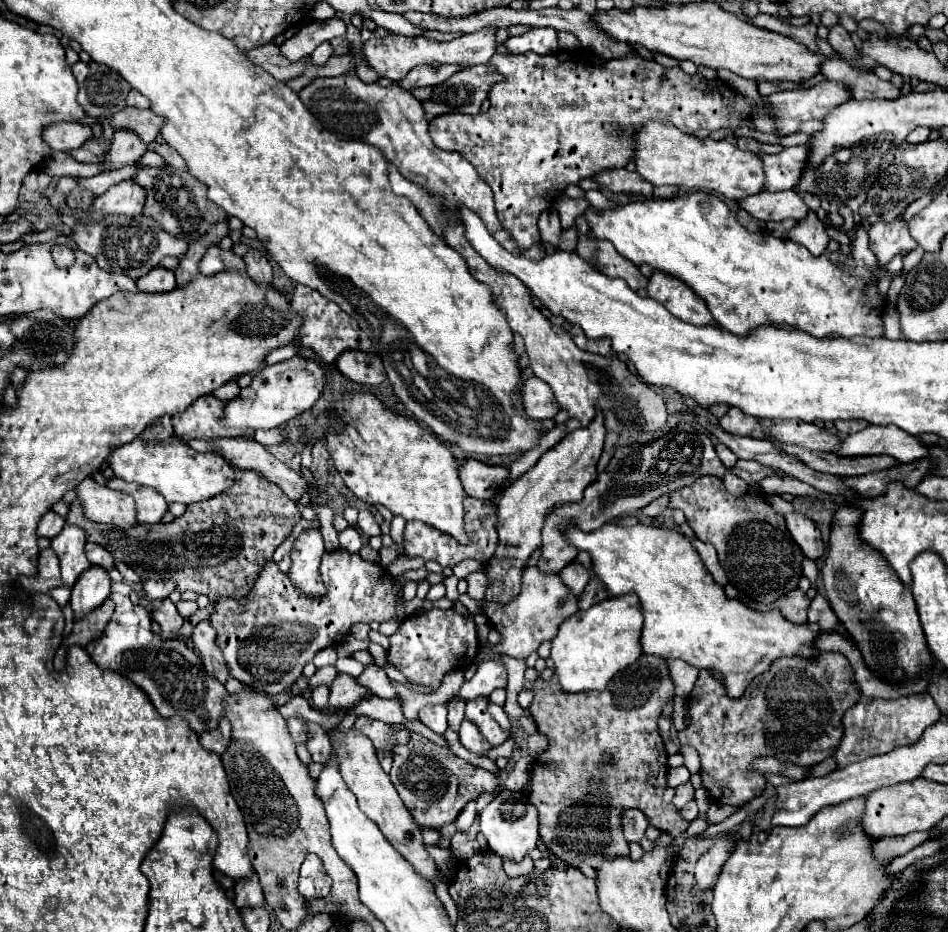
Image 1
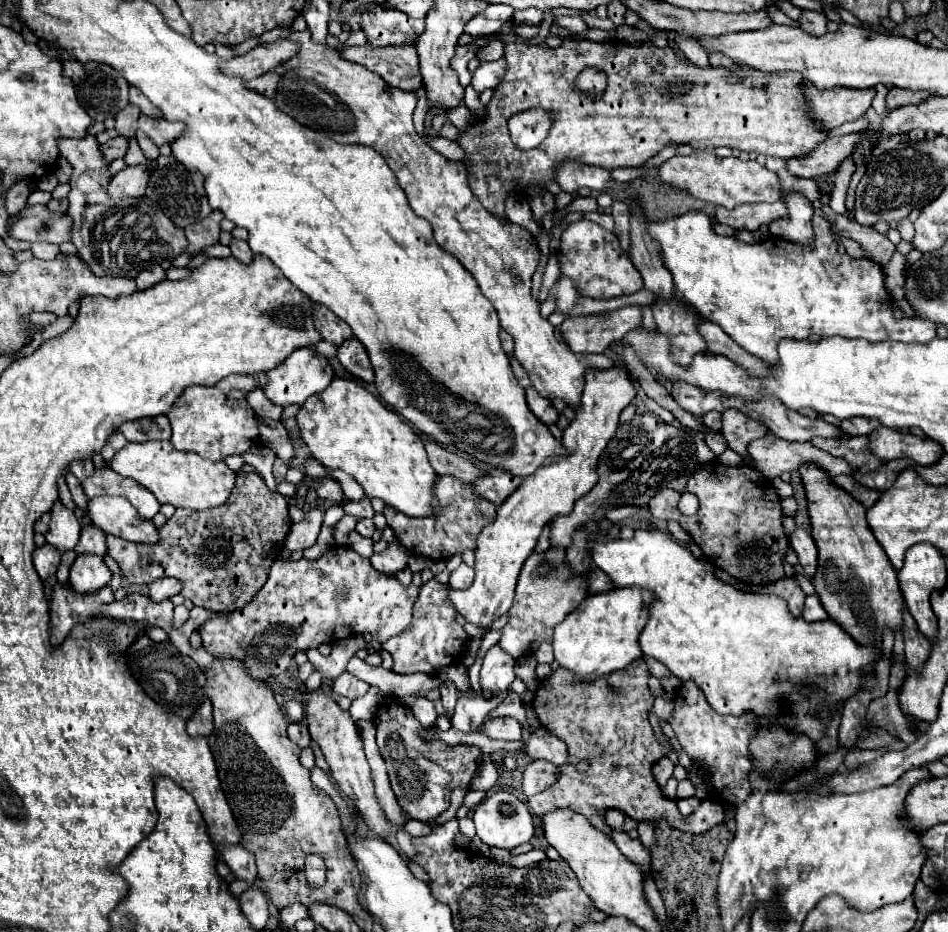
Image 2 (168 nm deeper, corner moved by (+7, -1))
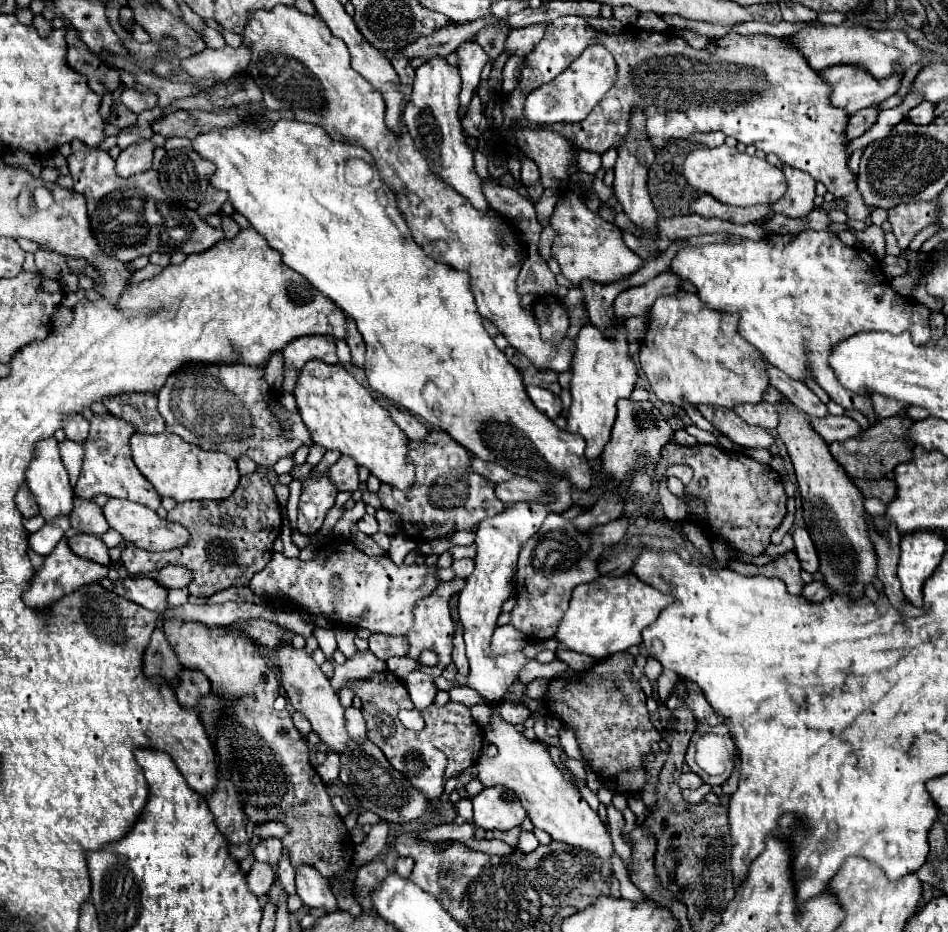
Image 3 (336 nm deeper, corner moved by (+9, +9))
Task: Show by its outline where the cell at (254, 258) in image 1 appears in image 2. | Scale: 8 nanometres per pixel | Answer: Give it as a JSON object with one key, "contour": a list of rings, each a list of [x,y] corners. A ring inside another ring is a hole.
{"contour":[[[232,239],[230,241],[230,251],[242,263],[250,263],[252,261],[252,255],[254,255],[252,249],[248,247],[248,243],[246,241],[240,241],[240,239]]]}

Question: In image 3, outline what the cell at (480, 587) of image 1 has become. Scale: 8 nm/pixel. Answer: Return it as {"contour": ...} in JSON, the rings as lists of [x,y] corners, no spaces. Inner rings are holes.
{"contour":[[[460,559],[460,561],[454,561],[454,563],[452,563],[452,569],[454,569],[456,577],[466,579],[466,577],[472,573],[472,569],[474,569],[474,559]]]}

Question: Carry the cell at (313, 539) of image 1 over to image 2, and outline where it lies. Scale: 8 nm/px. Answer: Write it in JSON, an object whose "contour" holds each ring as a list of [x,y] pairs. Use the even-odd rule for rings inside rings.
{"contour":[[[312,507],[306,511],[306,517],[300,523],[294,523],[290,527],[290,533],[286,537],[286,549],[298,551],[298,549],[308,549],[316,543],[316,537],[320,533],[324,521],[324,511],[320,507]]]}

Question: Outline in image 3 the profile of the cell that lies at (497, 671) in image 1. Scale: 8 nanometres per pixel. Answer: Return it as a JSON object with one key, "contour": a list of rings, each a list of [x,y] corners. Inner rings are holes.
{"contour":[[[498,627],[492,635],[490,649],[494,655],[504,655],[504,653],[514,653],[526,645],[526,637],[520,631],[514,631],[514,627]]]}

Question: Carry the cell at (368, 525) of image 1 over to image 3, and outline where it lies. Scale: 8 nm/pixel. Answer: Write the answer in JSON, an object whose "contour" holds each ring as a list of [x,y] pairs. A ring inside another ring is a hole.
{"contour":[[[364,515],[358,523],[358,529],[362,531],[362,533],[366,533],[366,535],[372,535],[372,533],[376,533],[378,531],[378,523],[376,523],[376,517],[374,515]]]}

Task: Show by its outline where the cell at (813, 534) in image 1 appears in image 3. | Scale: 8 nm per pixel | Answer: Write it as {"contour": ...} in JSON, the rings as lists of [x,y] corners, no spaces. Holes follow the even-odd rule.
{"contour":[[[796,527],[792,529],[792,537],[794,537],[794,543],[796,543],[796,555],[800,559],[800,565],[804,571],[808,573],[816,573],[818,569],[818,555],[816,555],[816,549],[814,549],[814,543],[808,535],[806,529],[802,527]]]}

